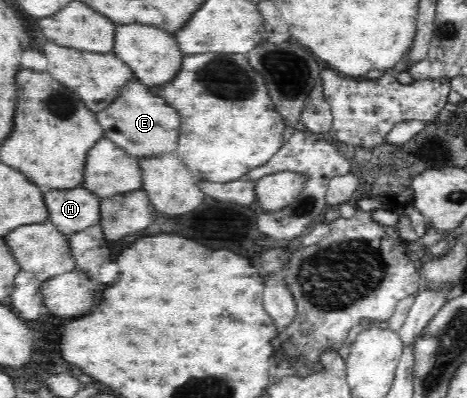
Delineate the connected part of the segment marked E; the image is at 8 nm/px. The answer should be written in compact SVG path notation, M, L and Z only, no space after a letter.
M132 80L121 88L119 95L103 111L98 111L94 116L102 127L103 137L138 159L175 151L179 133L179 117L175 113L175 109L167 107L167 103L145 85Z

